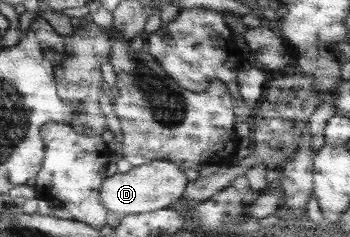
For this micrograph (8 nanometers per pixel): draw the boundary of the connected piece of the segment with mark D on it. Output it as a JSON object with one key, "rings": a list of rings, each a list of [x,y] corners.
{"rings":[[[154,160],[131,167],[127,173],[110,170],[98,189],[98,201],[101,207],[109,211],[109,214],[115,215],[117,219],[121,219],[127,215],[147,213],[175,205],[188,181],[174,164],[163,160]]]}

